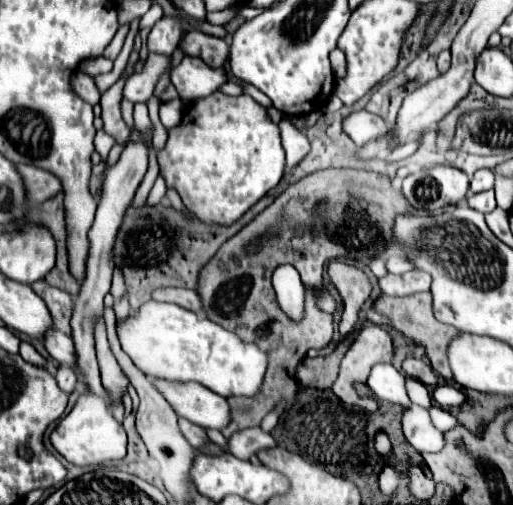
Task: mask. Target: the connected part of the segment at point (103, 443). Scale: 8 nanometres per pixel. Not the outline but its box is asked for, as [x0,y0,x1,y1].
[51,388,127,466]

